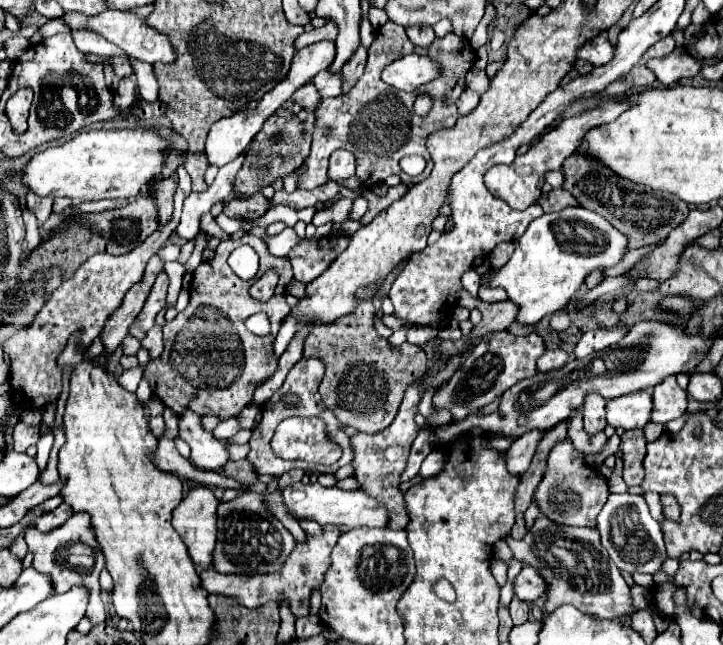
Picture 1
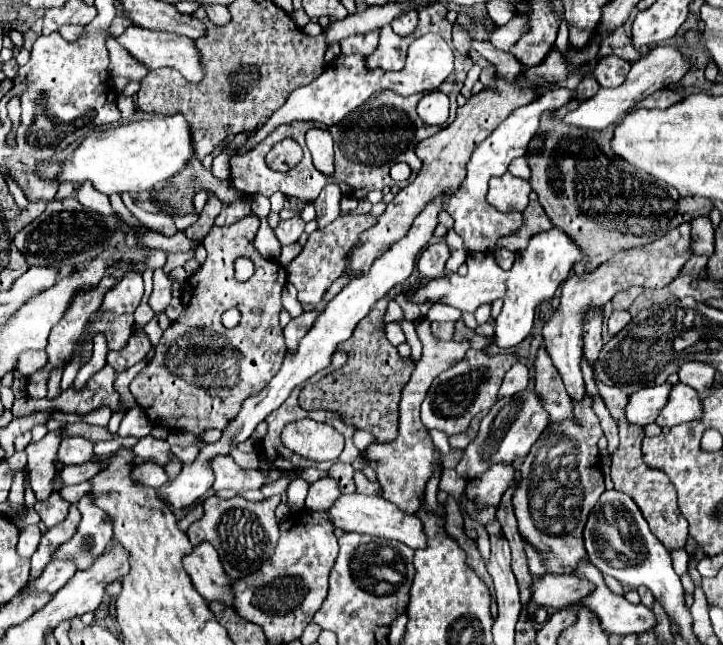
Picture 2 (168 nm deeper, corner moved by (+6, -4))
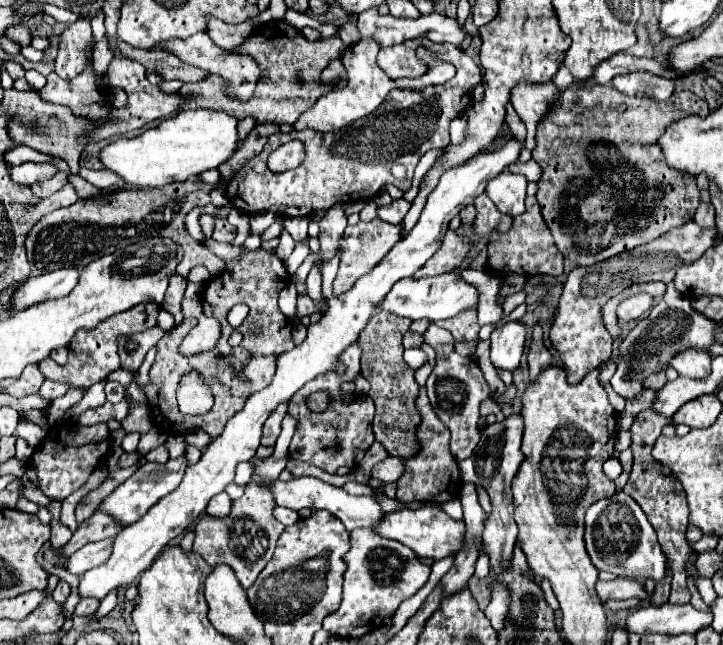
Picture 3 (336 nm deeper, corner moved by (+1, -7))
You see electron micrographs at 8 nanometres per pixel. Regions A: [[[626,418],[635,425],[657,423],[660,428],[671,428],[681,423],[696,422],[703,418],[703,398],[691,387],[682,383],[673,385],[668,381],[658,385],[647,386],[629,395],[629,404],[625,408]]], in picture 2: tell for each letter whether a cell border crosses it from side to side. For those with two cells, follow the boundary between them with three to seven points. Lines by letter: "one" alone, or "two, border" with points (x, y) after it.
A: two, border (675, 385), (669, 392), (668, 399), (656, 417), (655, 422)

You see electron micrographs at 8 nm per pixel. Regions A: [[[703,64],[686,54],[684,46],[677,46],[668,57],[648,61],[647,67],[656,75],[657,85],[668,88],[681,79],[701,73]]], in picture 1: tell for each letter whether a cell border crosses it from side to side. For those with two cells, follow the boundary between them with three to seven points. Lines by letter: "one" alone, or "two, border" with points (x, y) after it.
A: one

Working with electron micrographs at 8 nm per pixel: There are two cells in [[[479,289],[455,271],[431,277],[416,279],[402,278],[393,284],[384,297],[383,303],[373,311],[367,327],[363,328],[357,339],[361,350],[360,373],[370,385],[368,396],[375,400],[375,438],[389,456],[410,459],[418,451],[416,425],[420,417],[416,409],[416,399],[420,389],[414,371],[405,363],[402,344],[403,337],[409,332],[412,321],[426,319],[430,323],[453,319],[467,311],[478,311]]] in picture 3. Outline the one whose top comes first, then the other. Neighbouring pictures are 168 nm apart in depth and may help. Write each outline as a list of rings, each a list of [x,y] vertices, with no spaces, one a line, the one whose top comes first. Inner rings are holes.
[[[455,271],[446,272],[431,277],[416,279],[402,278],[393,284],[391,290],[384,297],[383,303],[378,309],[391,312],[396,316],[402,316],[412,321],[426,319],[430,323],[441,320],[453,319],[454,316],[467,311],[478,311],[479,289],[473,284],[465,282],[465,279]]]
[[[384,310],[373,311],[367,327],[363,328],[357,339],[361,350],[360,373],[370,385],[368,396],[375,400],[375,438],[380,442],[389,456],[410,459],[418,451],[416,425],[420,417],[416,409],[416,399],[420,389],[414,371],[405,363],[402,344],[403,337],[409,332],[412,320],[396,316]]]

